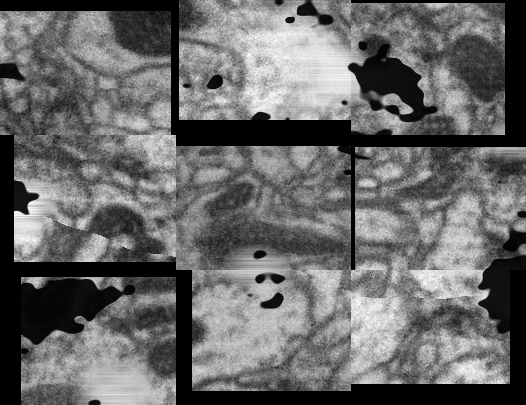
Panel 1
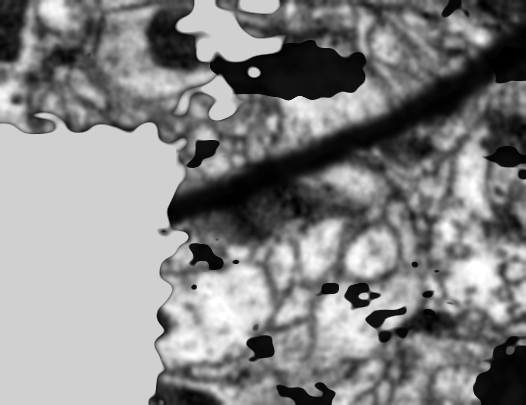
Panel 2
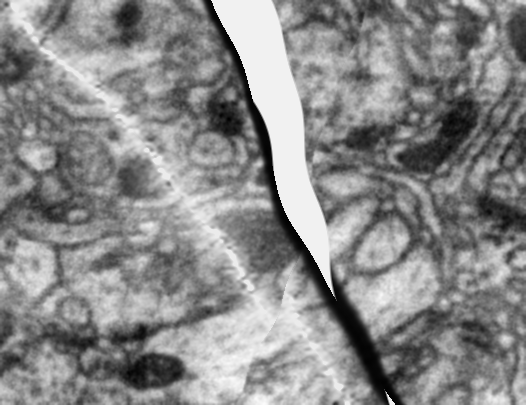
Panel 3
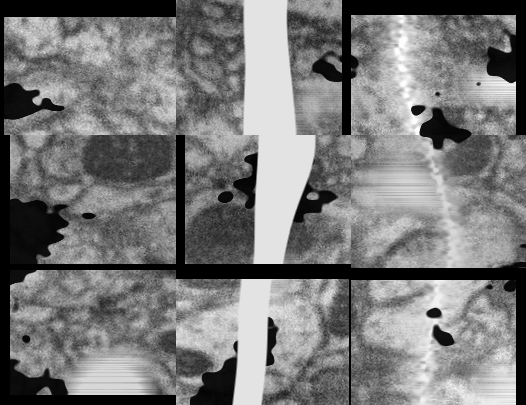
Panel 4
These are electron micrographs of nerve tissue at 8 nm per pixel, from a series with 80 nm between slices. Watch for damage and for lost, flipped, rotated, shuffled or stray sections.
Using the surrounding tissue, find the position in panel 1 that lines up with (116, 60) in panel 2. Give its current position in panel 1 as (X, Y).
(78, 41)

